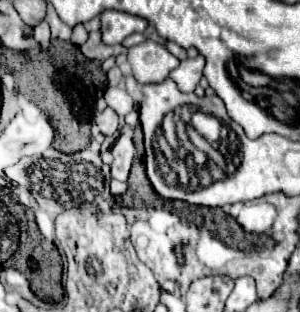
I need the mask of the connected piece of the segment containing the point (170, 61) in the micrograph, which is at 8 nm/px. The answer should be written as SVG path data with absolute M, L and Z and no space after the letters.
M144 40L138 46L132 46L128 50L128 62L132 66L134 78L140 84L150 82L162 82L168 78L170 70L174 70L180 60L168 52L168 48L162 42Z

